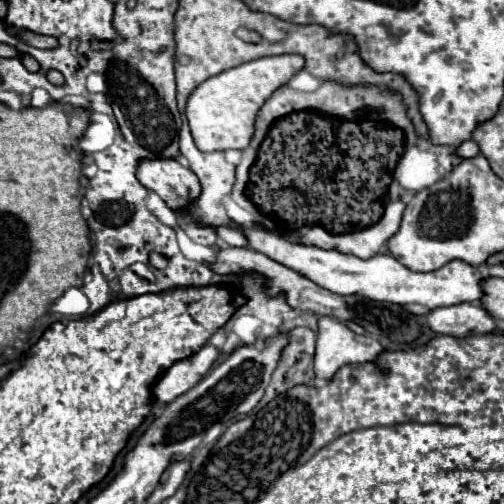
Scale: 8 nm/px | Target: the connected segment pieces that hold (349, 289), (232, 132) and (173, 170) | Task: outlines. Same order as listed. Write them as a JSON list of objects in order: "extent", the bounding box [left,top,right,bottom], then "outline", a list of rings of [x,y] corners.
[{"extent":[242,229,490,309],"outline":[[[242,229],[244,235],[250,239],[250,247],[272,257],[274,261],[280,261],[282,265],[288,265],[290,269],[296,269],[304,273],[308,279],[318,283],[320,287],[338,293],[338,295],[362,295],[374,301],[386,301],[386,303],[398,303],[398,305],[408,305],[408,303],[420,303],[430,309],[438,307],[448,307],[448,305],[458,305],[458,303],[472,303],[480,301],[484,297],[482,283],[490,277],[478,267],[472,267],[464,261],[450,261],[438,271],[430,273],[418,273],[408,267],[404,267],[398,259],[392,255],[374,255],[370,259],[360,259],[354,255],[346,255],[340,251],[326,251],[318,247],[306,247],[296,243],[296,235],[290,235],[288,241],[284,241],[280,235],[272,231],[252,231],[252,229]]]},{"extent":[186,55,304,151],"outline":[[[274,55],[248,61],[210,77],[190,95],[186,103],[186,117],[192,137],[200,151],[228,151],[246,149],[254,137],[256,113],[272,97],[272,93],[286,85],[300,69],[304,69],[302,55]]]},{"extent":[138,159,202,211],"outline":[[[176,159],[142,161],[138,181],[146,189],[158,193],[172,211],[186,209],[190,203],[198,201],[202,191],[198,177]]]}]

